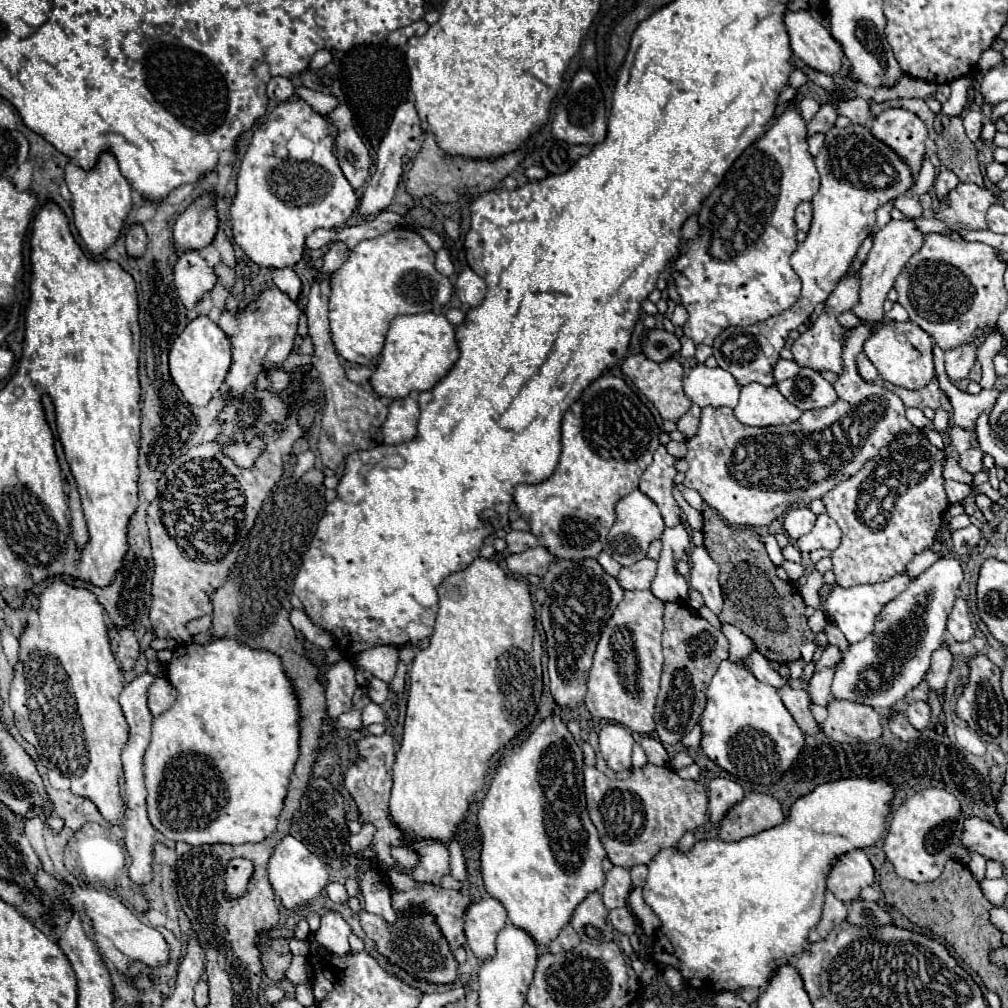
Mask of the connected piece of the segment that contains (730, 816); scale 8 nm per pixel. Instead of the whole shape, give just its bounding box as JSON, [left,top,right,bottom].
[716,793,786,841]

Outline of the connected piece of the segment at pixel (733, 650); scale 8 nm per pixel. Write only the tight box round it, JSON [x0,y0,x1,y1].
[720,623,756,663]

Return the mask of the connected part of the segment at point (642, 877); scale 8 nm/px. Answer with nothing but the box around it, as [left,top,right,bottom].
[630,865,648,887]

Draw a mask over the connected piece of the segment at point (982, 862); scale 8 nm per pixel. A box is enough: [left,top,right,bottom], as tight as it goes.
[968,853,986,881]

